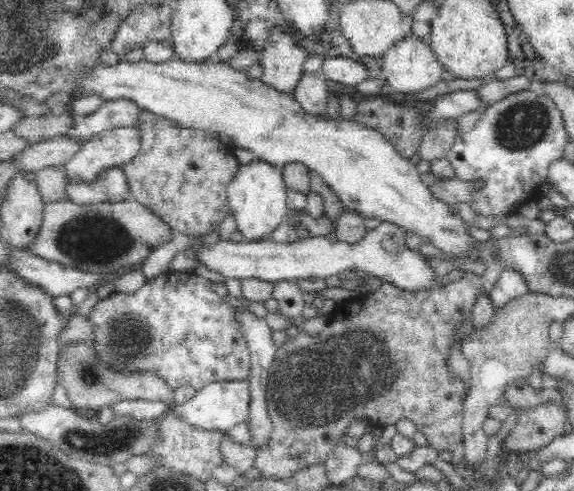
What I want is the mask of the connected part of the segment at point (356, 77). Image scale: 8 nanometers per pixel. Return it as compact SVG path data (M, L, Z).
M343 57L325 59L320 74L323 74L330 86L343 88L355 88L368 78L367 69L362 63Z

